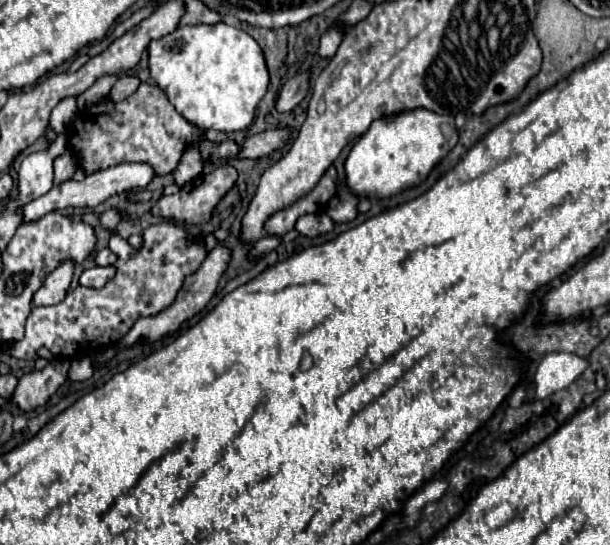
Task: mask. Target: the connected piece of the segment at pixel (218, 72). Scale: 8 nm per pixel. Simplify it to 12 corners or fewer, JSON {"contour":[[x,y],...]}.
{"contour":[[225,22],[149,44],[149,72],[201,130],[245,130],[259,44]]}

